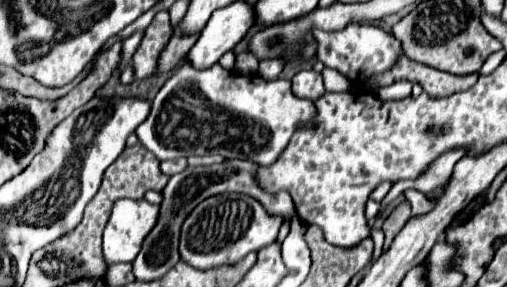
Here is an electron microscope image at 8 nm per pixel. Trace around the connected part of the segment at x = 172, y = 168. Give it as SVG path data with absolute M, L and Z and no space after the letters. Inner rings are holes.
M181 158L181 160L163 160L161 162L161 172L167 174L167 176L183 172L185 168L187 168L187 160L185 158Z

